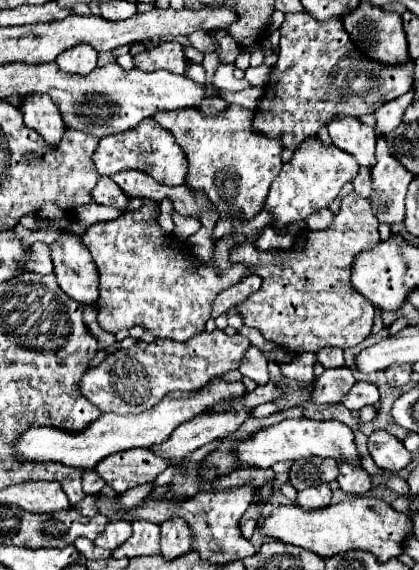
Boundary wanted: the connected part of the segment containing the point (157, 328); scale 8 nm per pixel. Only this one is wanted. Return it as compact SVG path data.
M151 202L149 206L141 206L133 212L123 212L115 220L97 222L89 226L89 230L81 236L83 244L91 250L91 256L99 270L99 302L97 302L97 322L105 332L119 332L123 328L131 328L135 324L153 330L157 338L171 340L189 340L193 334L205 330L205 322L211 318L211 306L219 292L231 288L243 278L253 274L251 266L231 262L231 250L237 246L233 234L225 234L215 242L213 262L205 264L195 258L189 250L189 244L179 242L173 236L165 236L159 222L159 204Z

